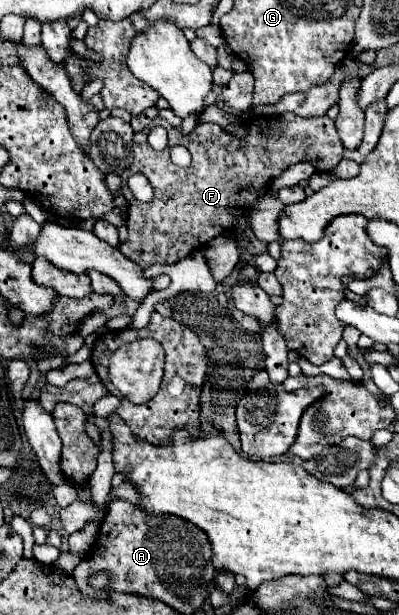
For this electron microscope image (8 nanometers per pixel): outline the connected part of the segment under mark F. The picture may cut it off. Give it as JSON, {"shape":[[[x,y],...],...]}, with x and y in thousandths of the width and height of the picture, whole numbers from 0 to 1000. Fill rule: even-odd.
{"shape":[[[739,184],[649,190],[624,200],[609,226],[569,216],[539,200],[499,200],[479,220],[454,220],[449,207],[434,207],[414,193],[388,190],[373,207],[338,216],[333,268],[303,281],[303,304],[323,327],[323,385],[298,398],[298,405],[308,415],[348,424],[358,434],[378,434],[383,428],[444,428],[534,385],[579,372],[589,356],[574,353],[599,353],[609,359],[619,333],[634,333],[639,320],[659,317],[669,294],[699,288],[729,265],[779,262],[794,278],[830,278],[855,262],[855,246],[860,233],[845,220],[840,200],[820,187],[789,193],[754,193],[739,190]],[[388,203],[419,207],[424,239],[464,236],[479,246],[484,262],[474,272],[444,272],[424,255],[424,242],[383,246],[373,239],[368,220]],[[333,281],[358,281],[378,294],[388,311],[378,330],[343,327],[323,311],[318,288]]]}

